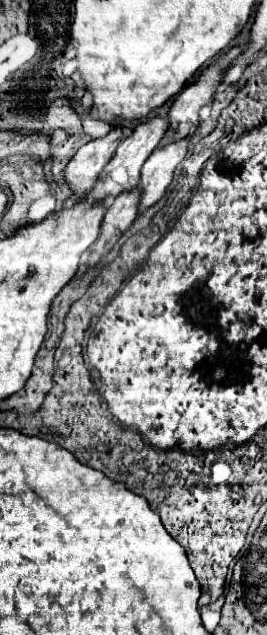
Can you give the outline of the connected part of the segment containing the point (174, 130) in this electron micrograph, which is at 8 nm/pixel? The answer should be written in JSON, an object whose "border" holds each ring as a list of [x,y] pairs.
{"border":[[[234,53],[220,55],[210,67],[206,67],[200,73],[200,79],[194,85],[186,87],[176,97],[176,101],[168,109],[168,131],[162,137],[162,141],[158,143],[158,147],[184,139],[196,129],[198,109],[202,105],[206,105],[214,97],[218,87],[222,85],[222,77],[224,77],[222,71],[226,71],[226,63],[230,63],[230,59],[234,59]]]}

